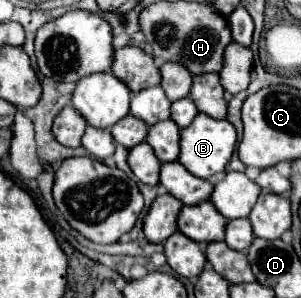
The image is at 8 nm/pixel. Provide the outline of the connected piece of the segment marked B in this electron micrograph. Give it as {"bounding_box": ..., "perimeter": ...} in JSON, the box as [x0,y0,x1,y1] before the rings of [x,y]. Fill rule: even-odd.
{"bounding_box":[178,114,236,180],"perimeter":[[[198,114],[188,128],[180,132],[180,158],[178,162],[198,178],[210,180],[214,174],[226,170],[236,146],[236,130],[228,120],[216,120],[208,114]]]}

